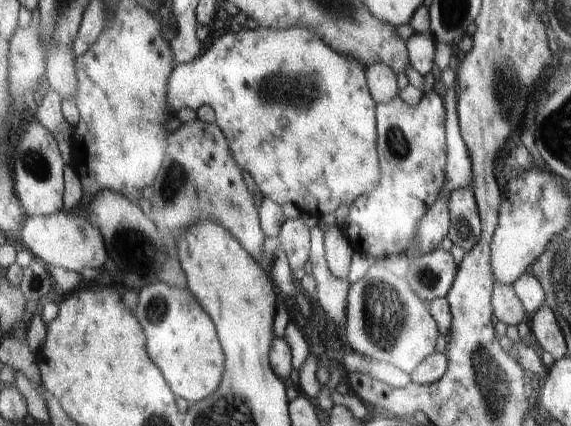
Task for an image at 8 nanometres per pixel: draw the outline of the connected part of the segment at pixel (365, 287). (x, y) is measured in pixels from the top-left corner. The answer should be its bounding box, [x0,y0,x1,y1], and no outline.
[344,265,440,375]

